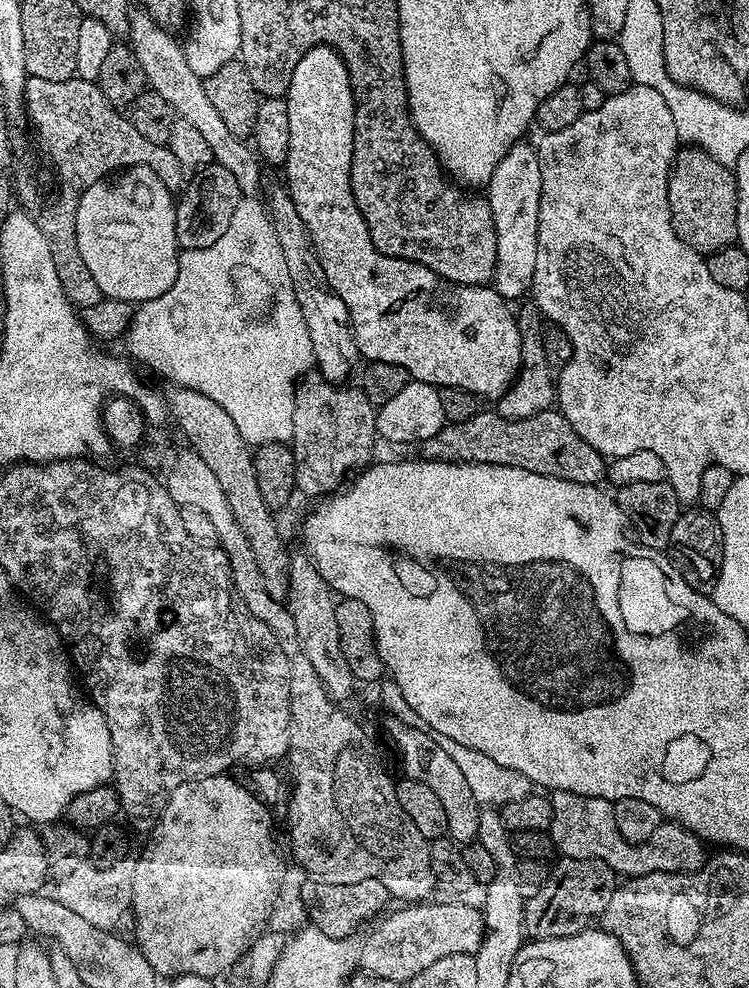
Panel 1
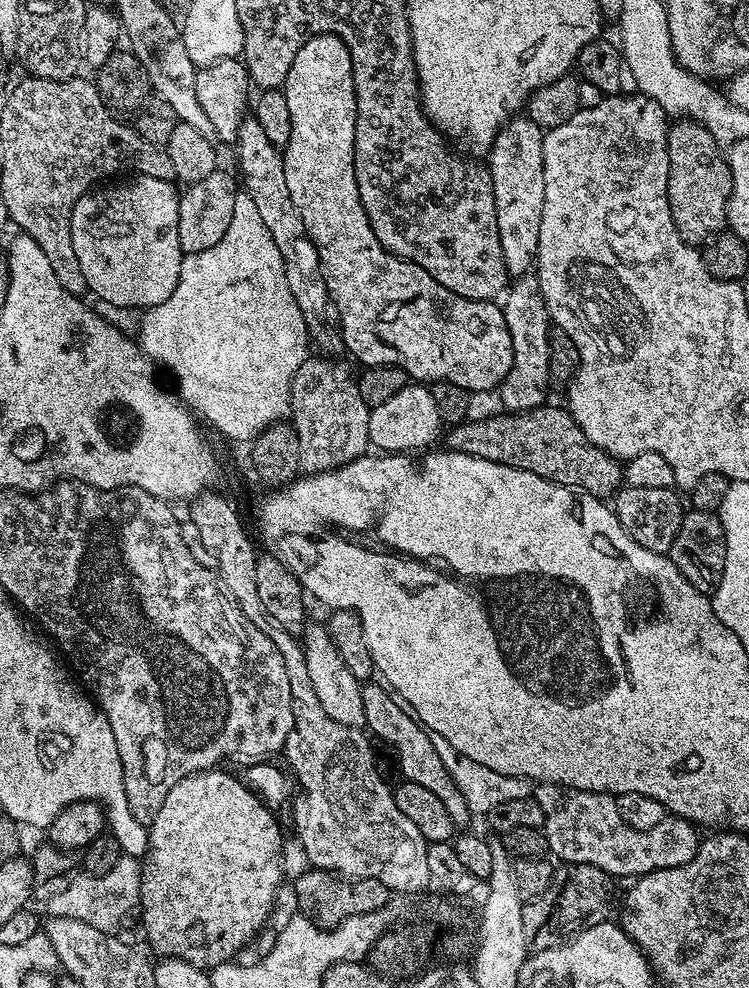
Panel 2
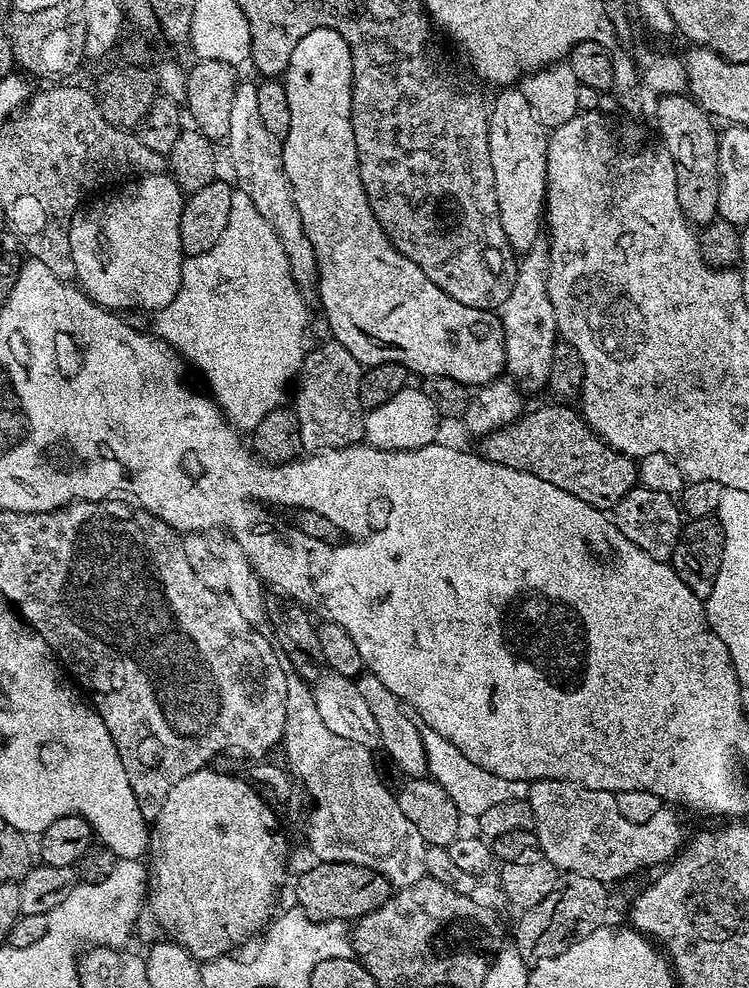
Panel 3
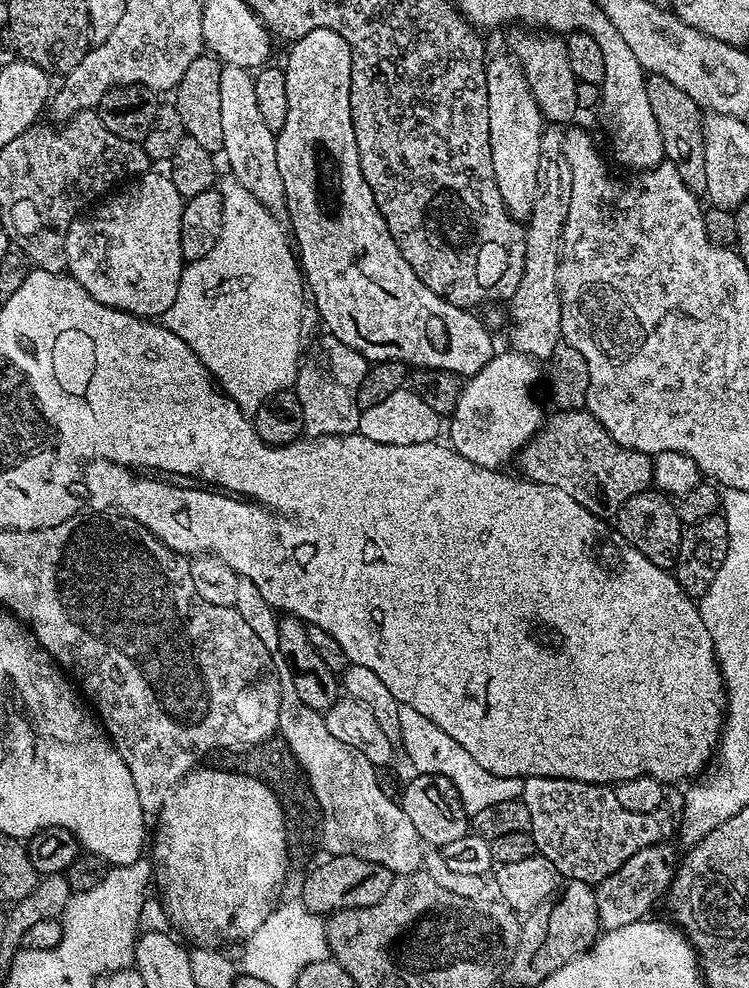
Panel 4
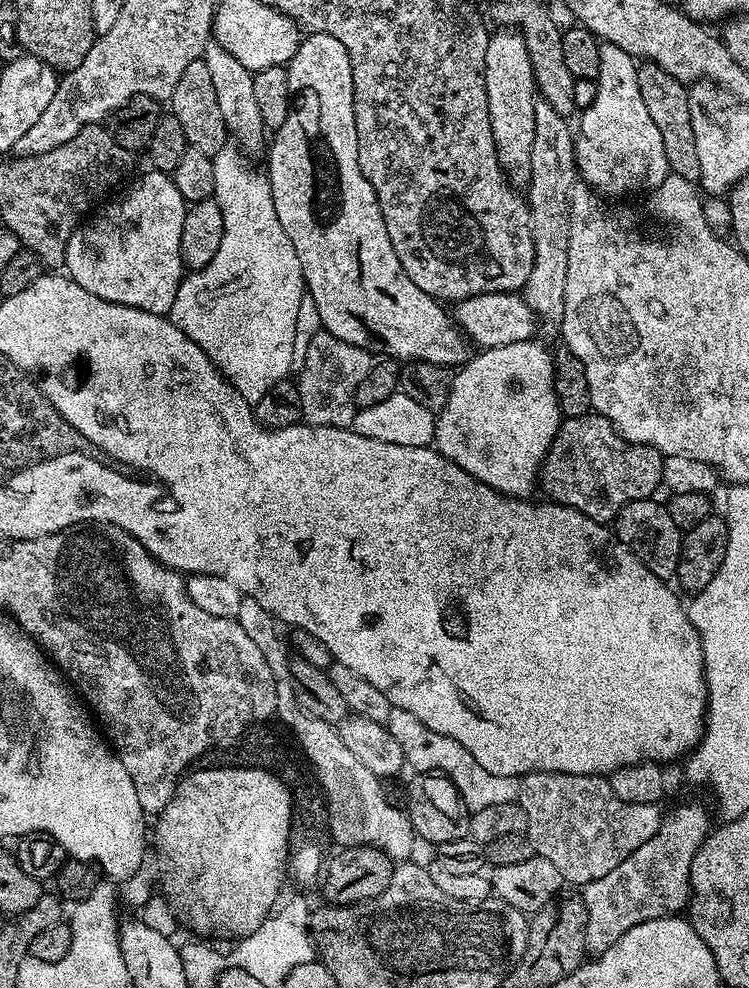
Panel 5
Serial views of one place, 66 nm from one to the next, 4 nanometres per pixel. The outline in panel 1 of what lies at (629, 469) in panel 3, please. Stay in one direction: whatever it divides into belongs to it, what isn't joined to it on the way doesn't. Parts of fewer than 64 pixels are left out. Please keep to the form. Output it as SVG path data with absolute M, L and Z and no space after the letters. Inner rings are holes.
M494 410L477 411L466 422L445 423L434 438L422 441L423 459L455 464L497 464L530 470L546 478L562 478L566 482L599 485L606 476L606 458L586 438L578 438L578 430L566 422L559 410L539 412L530 418L511 420Z

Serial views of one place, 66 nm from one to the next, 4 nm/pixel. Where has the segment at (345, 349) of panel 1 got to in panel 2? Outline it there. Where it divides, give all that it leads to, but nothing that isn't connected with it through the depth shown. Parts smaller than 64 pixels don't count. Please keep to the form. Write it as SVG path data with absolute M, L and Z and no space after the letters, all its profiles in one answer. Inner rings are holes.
M246 118L239 128L238 164L240 166L240 180L247 188L258 209L258 214L270 230L278 252L282 254L282 262L286 267L286 282L289 283L290 294L298 304L302 316L306 321L309 339L321 347L321 351L328 354L338 354L343 351L343 340L338 331L336 310L326 289L325 275L322 274L321 259L318 258L317 247L309 237L301 216L290 198L287 189L286 172L283 153L273 146L270 138L263 133L262 126L254 118Z

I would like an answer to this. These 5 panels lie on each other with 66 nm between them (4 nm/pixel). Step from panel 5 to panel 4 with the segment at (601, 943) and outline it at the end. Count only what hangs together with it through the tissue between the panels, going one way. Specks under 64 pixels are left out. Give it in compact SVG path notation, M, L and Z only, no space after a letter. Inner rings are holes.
M671 843L655 844L646 850L638 850L634 858L630 858L614 874L610 874L601 884L595 885L596 905L600 927L604 930L618 930L618 926L630 926L630 922L638 922L649 915L648 912L662 897L672 884L672 876L676 873L678 852L671 848Z

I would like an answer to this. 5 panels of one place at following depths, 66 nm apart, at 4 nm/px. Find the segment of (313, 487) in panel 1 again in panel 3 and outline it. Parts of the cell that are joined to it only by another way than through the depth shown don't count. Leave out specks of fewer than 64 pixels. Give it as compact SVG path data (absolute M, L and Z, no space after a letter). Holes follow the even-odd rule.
M335 342L320 344L305 355L304 363L294 381L296 401L294 407L302 430L302 442L309 453L325 452L328 448L348 448L364 440L366 409L358 399L358 386L362 382L364 368L346 350Z

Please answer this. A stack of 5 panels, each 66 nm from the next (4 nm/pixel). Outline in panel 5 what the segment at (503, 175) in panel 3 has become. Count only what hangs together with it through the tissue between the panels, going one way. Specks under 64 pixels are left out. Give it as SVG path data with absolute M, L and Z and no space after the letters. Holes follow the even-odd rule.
M516 30L493 31L488 37L486 46L486 100L490 106L490 124L494 130L494 142L500 165L520 186L527 185L530 178L530 152L534 150L534 106L537 99L536 79L534 70L530 66L530 54L526 52L523 35Z

